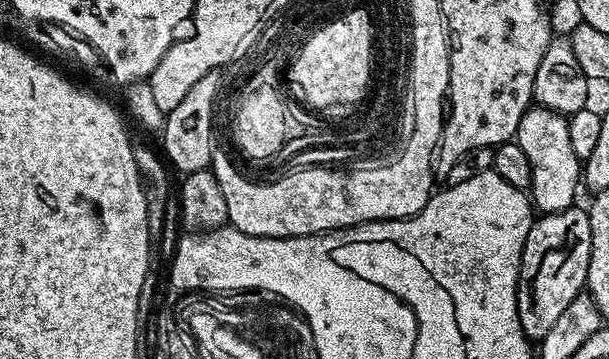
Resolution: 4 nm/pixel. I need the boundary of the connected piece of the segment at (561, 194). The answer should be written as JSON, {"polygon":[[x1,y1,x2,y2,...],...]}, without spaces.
{"polygon":[[537,105,527,107,516,132,516,142,532,164,532,203,539,212,551,215,575,206,580,187,580,161,572,153,572,137,568,137,567,116,557,115]]}

